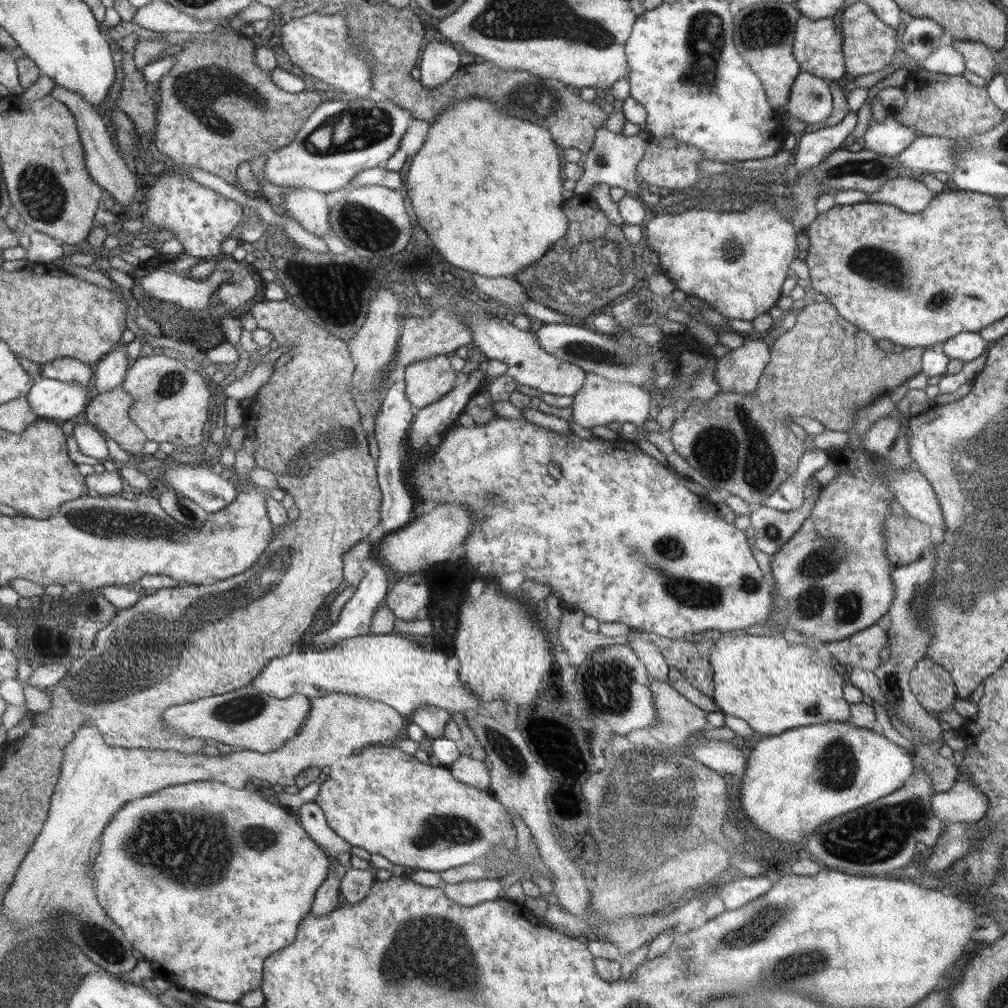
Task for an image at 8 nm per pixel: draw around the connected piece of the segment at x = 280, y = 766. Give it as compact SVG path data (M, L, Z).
M330 692L325 696L321 696L317 699L309 699L309 708L308 716L304 718L304 721L301 723L300 729L295 736L288 738L277 750L273 752L259 754L253 752L252 750L245 749L235 749L229 753L222 754L220 756L205 756L201 753L193 753L190 755L184 755L177 751L172 750L153 750L153 749L130 749L129 747L120 747L110 745L104 737L102 730L99 730L97 726L93 723L85 723L83 728L80 728L75 733L75 738L71 742L68 742L64 746L64 759L62 764L62 773L60 776L59 784L56 787L55 794L52 796L50 802L50 809L48 810L48 820L44 824L44 829L39 837L36 838L33 848L29 851L29 854L25 857L25 860L22 862L20 869L18 870L16 879L13 881L11 888L8 890L4 900L4 915L12 922L16 924L18 928L27 929L30 926L35 926L39 922L45 922L50 920L50 918L56 918L56 922L60 922L60 928L62 932L65 932L65 936L71 940L71 942L78 946L81 952L85 953L93 962L96 962L101 969L108 971L111 974L121 976L122 973L127 973L133 969L136 964L136 959L131 954L132 945L129 942L129 939L126 937L126 934L123 932L123 929L108 915L107 911L104 909L104 906L101 906L98 896L96 893L95 880L92 877L91 864L94 862L94 857L96 855L97 844L102 837L102 834L105 832L107 825L114 818L113 814L119 812L129 801L150 795L156 791L165 789L166 787L173 787L176 785L183 785L186 783L196 782L196 781L213 781L221 782L226 786L233 787L234 789L241 790L245 788L247 782L250 781L250 778L258 778L259 780L269 782L272 784L279 784L279 786L291 786L299 778L299 775L303 771L308 770L309 767L321 768L323 766L331 766L341 757L351 756L352 750L357 750L357 748L363 749L375 742L381 742L384 744L393 744L397 737L395 734L399 734L403 726L403 721L401 715L397 711L393 710L390 706L385 706L380 702L375 702L374 700L368 700L368 698L363 698L362 696L355 696L354 694L341 694L340 692Z

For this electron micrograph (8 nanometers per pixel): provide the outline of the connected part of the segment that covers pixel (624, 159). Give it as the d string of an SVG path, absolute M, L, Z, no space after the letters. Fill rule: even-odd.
M603 125L598 126L589 152L582 154L580 164L583 171L575 183L573 190L575 195L587 193L590 186L596 184L617 186L617 188L623 188L627 194L639 190L639 182L635 182L635 168L637 168L637 160L643 157L647 146L647 132L639 129L637 134L629 138L621 136L621 132L611 132ZM629 138L637 138L637 140L629 140Z

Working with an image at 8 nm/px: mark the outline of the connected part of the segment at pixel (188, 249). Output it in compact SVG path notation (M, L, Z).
M166 170L157 175L143 204L143 216L147 216L148 220L155 226L159 226L161 230L171 232L174 238L181 243L182 252L195 258L217 255L220 242L231 236L233 228L245 216L240 204L197 184L182 171Z

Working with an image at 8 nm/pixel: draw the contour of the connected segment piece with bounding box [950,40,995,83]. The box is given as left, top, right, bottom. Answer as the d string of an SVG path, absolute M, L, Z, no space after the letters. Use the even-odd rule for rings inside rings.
M951 42L951 49L961 54L965 70L983 78L988 83L994 75L995 62L990 50L979 42Z

